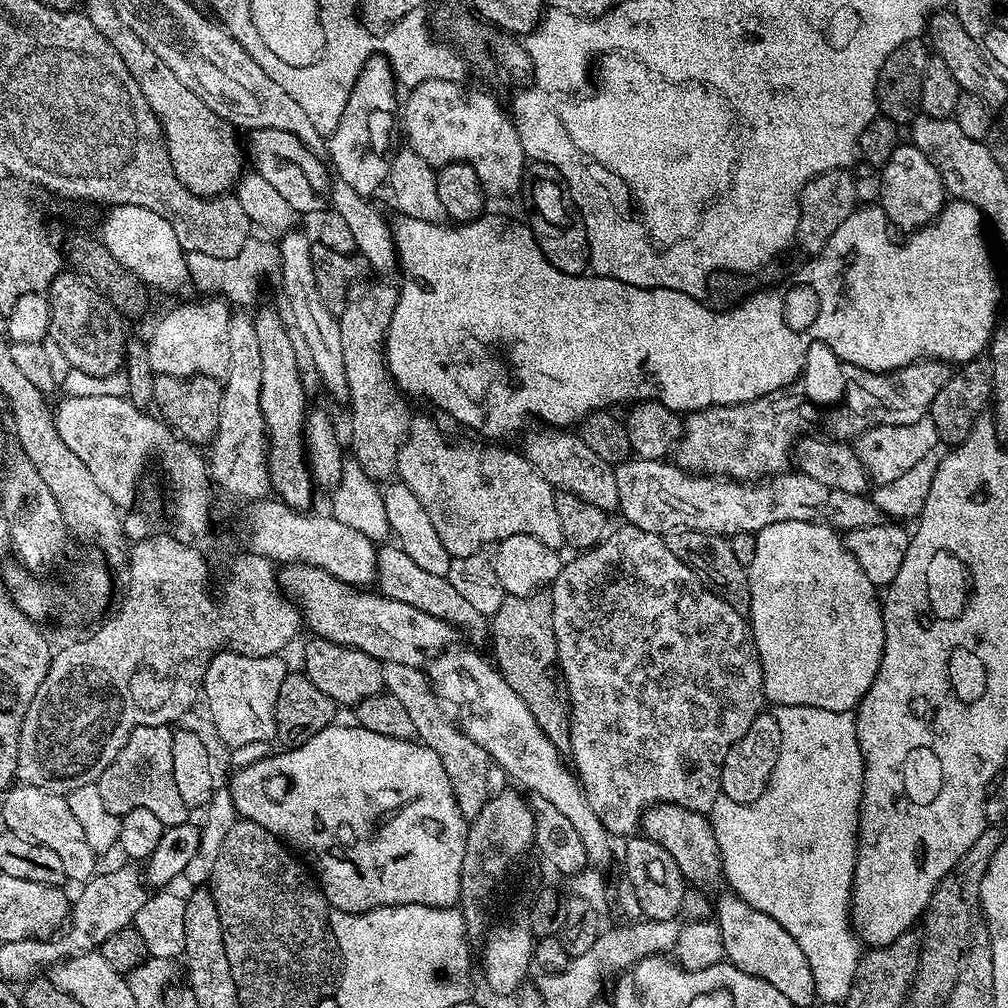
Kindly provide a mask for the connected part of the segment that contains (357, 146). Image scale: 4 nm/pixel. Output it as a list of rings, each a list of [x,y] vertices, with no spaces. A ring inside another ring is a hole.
[[[372,60],[368,63],[368,72],[358,74],[354,90],[346,104],[346,110],[338,122],[338,126],[332,131],[326,140],[327,155],[332,155],[332,160],[340,164],[339,179],[345,180],[354,190],[368,194],[372,188],[372,156],[389,155],[388,147],[392,144],[392,131],[398,128],[398,102],[396,106],[396,90],[398,83],[394,75],[386,72],[385,60]]]

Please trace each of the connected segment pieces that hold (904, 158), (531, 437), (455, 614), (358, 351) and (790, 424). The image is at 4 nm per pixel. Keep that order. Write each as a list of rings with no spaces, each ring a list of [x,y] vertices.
[[[911,142],[897,143],[895,150],[892,151],[890,158],[882,165],[879,172],[880,200],[878,200],[878,207],[886,214],[888,223],[893,229],[908,228],[907,230],[915,230],[923,228],[926,224],[933,223],[946,202],[946,193],[936,168],[928,161],[928,156],[925,155],[921,148],[917,148]]]
[[[536,426],[533,432],[526,432],[523,433],[525,436],[522,455],[532,463],[534,470],[538,470],[538,474],[542,474],[542,478],[546,478],[546,482],[552,485],[553,489],[574,494],[582,498],[582,502],[590,502],[590,506],[596,506],[605,514],[615,513],[619,509],[615,467],[598,458],[598,455],[582,442],[579,434],[557,430],[551,426]]]
[[[385,543],[377,551],[375,583],[383,595],[398,602],[406,602],[406,606],[414,606],[414,610],[422,610],[442,622],[451,624],[457,630],[468,628],[468,636],[476,644],[482,643],[483,640],[485,643],[489,639],[490,624],[486,617],[474,610],[474,606],[470,606],[470,602],[466,602],[466,598],[462,598],[462,594],[458,594],[458,590],[450,586],[447,578],[422,570],[422,566],[414,563],[410,554],[403,552],[395,543]]]
[[[357,282],[348,289],[338,319],[348,383],[346,400],[352,403],[351,455],[371,480],[384,482],[389,479],[388,475],[395,473],[396,455],[407,433],[410,415],[384,359],[384,340],[388,336],[390,318],[394,318],[398,288],[392,284],[368,283]]]
[[[771,392],[750,402],[713,406],[687,413],[682,420],[680,442],[674,449],[676,467],[698,476],[718,476],[741,482],[759,482],[789,471],[792,446],[801,435],[802,429],[799,414],[782,397],[780,392]]]

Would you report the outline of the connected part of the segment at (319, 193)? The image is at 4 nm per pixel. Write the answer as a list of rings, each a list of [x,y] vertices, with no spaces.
[[[259,128],[253,129],[249,136],[246,148],[253,169],[278,190],[297,215],[314,212],[322,214],[329,209],[332,177],[330,178],[325,164],[320,160],[322,158],[317,153],[308,149],[289,131]]]

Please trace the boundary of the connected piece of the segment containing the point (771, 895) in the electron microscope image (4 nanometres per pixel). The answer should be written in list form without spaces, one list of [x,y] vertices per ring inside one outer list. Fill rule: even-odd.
[[[775,705],[774,715],[778,722],[778,730],[782,734],[782,746],[778,754],[778,762],[774,766],[772,781],[768,789],[749,804],[739,804],[721,794],[710,809],[710,819],[714,838],[718,838],[720,857],[724,867],[723,879],[727,887],[740,896],[754,910],[762,910],[762,914],[770,914],[798,942],[802,954],[806,954],[806,962],[810,962],[810,974],[814,974],[816,983],[816,999],[828,1004],[839,1005],[850,994],[850,986],[854,984],[854,974],[858,972],[858,962],[862,959],[862,944],[852,927],[852,879],[856,865],[856,835],[860,829],[860,799],[864,785],[864,759],[858,746],[856,718],[852,712],[835,712],[834,710],[818,710],[814,706],[782,706]]]

